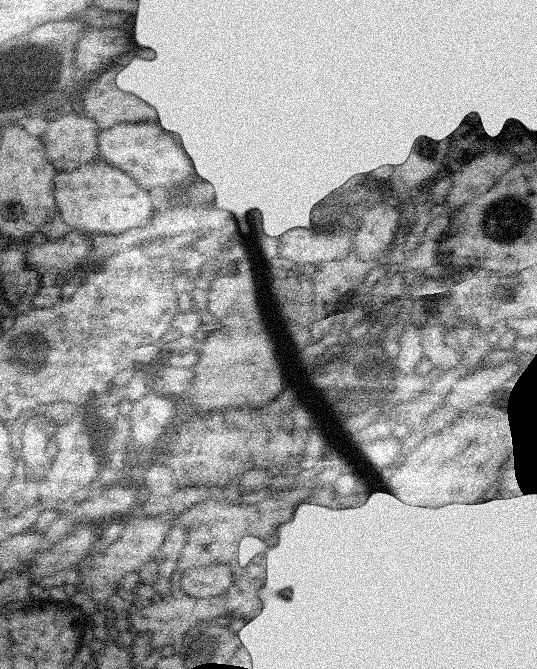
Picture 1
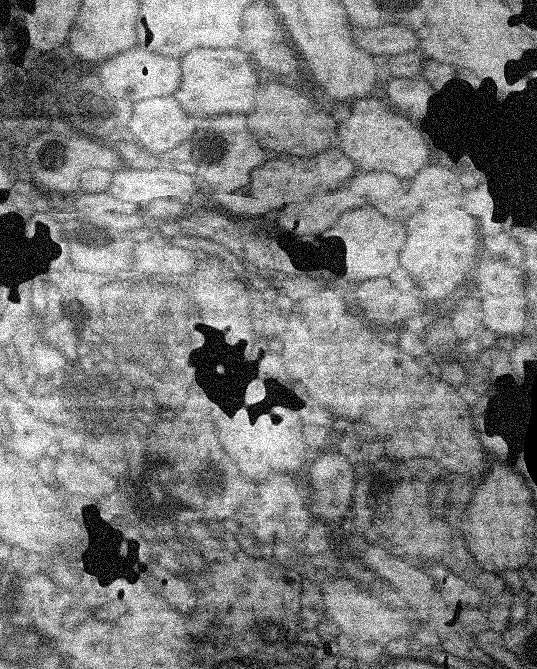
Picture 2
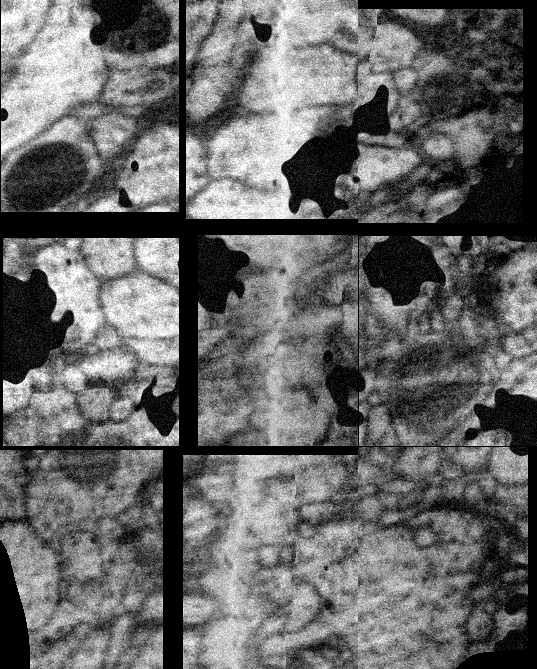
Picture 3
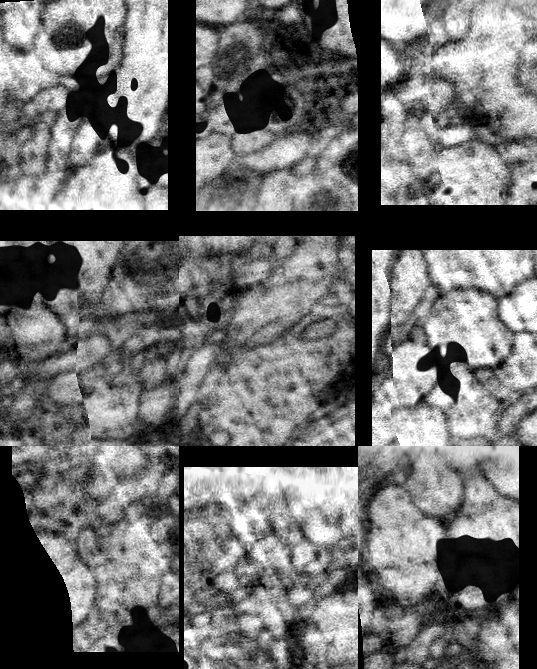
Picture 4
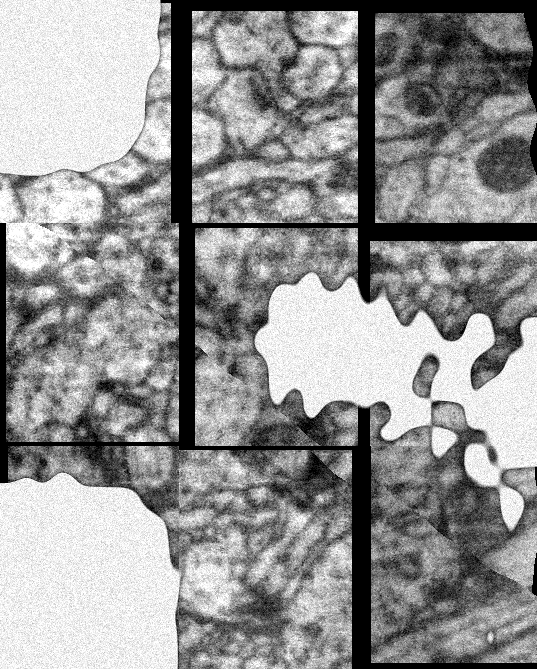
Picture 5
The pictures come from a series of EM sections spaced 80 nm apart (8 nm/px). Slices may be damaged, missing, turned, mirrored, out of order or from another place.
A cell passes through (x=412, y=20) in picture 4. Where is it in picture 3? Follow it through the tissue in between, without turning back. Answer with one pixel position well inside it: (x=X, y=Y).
(x=166, y=254)

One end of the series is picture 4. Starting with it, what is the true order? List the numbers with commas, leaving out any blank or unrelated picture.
4, 5, 2, 1, 3

